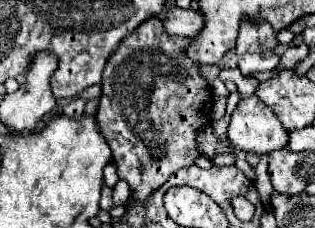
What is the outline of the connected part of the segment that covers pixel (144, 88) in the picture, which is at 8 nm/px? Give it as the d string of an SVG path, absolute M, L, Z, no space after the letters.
M150 17L138 25L118 47L118 51L106 63L102 75L102 101L98 105L98 125L106 137L120 179L130 185L130 199L144 203L150 193L162 187L168 177L188 165L194 165L200 157L196 135L212 123L212 91L210 85L200 77L200 63L194 63L186 55L186 47L192 43L190 37L178 37L166 33L162 19Z

